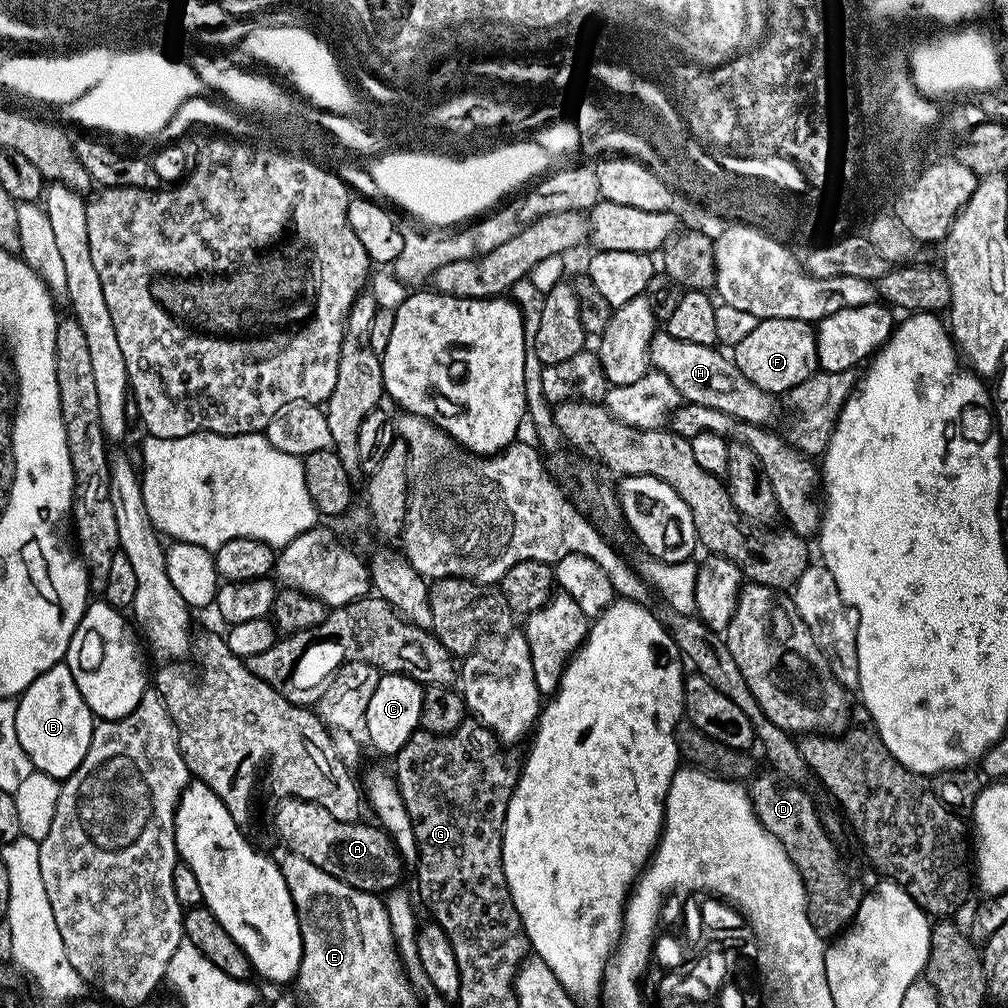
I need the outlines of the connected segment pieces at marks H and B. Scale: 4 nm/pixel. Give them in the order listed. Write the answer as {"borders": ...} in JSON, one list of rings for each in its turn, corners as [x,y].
{"borders":[[[[658,330],[652,336],[648,359],[655,371],[666,374],[674,382],[674,390],[690,404],[710,406],[710,410],[722,410],[742,424],[771,425],[776,416],[777,397],[771,392],[762,390],[738,370],[731,355],[723,356],[716,346],[697,346],[694,342],[682,342],[666,330]]],[[[66,662],[44,671],[22,692],[16,702],[15,729],[33,769],[59,780],[67,779],[81,765],[90,742],[96,717],[86,704]]]]}

